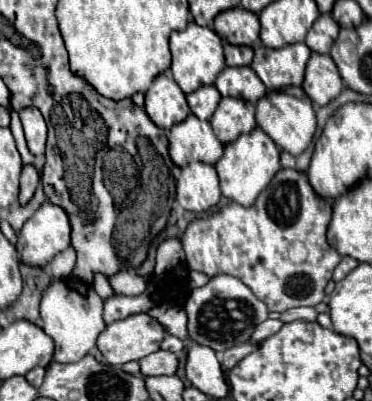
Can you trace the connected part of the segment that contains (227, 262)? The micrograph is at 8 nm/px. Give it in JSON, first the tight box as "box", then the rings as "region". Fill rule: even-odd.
{"box":[181,168,341,312],"region":[[[281,168],[271,184],[259,194],[255,204],[241,206],[237,202],[227,204],[219,212],[211,214],[207,220],[193,220],[181,242],[187,256],[187,264],[191,270],[203,272],[207,276],[229,274],[239,278],[251,292],[267,304],[271,312],[285,312],[287,308],[295,306],[317,306],[325,298],[325,286],[333,276],[335,266],[339,264],[341,256],[327,244],[325,230],[331,220],[331,200],[315,194],[313,186],[309,184],[307,176],[297,170]]]}

